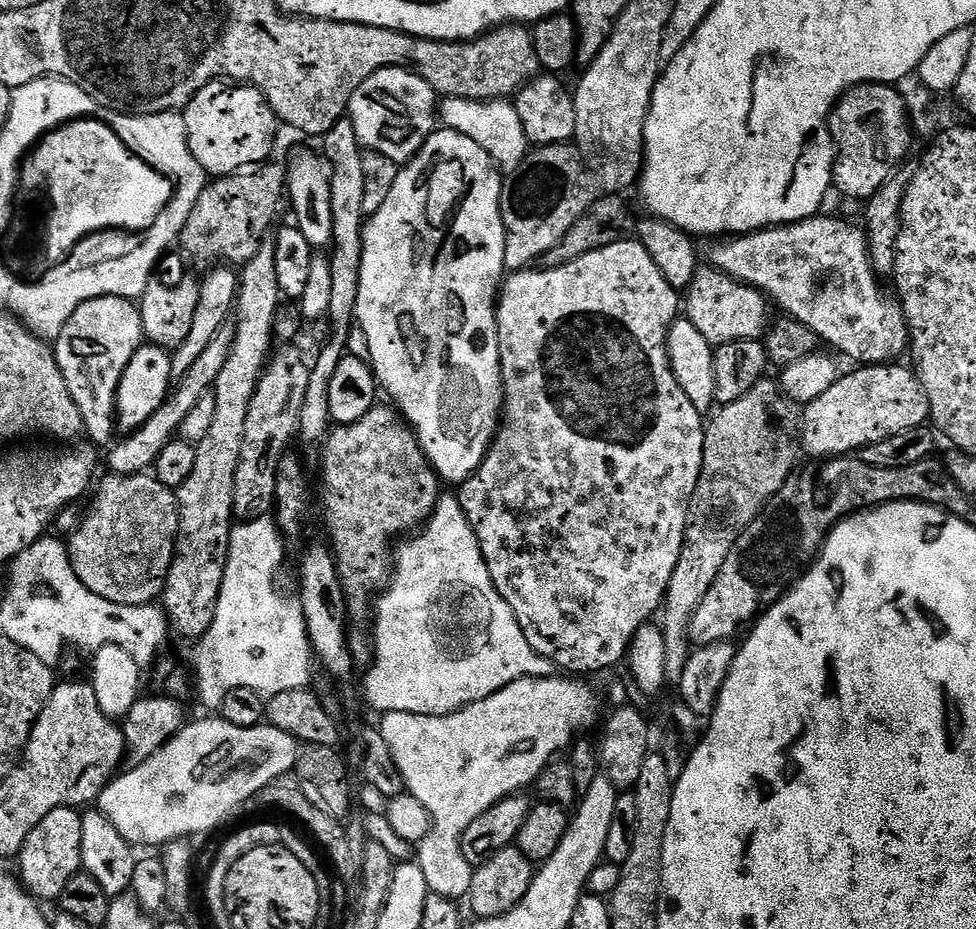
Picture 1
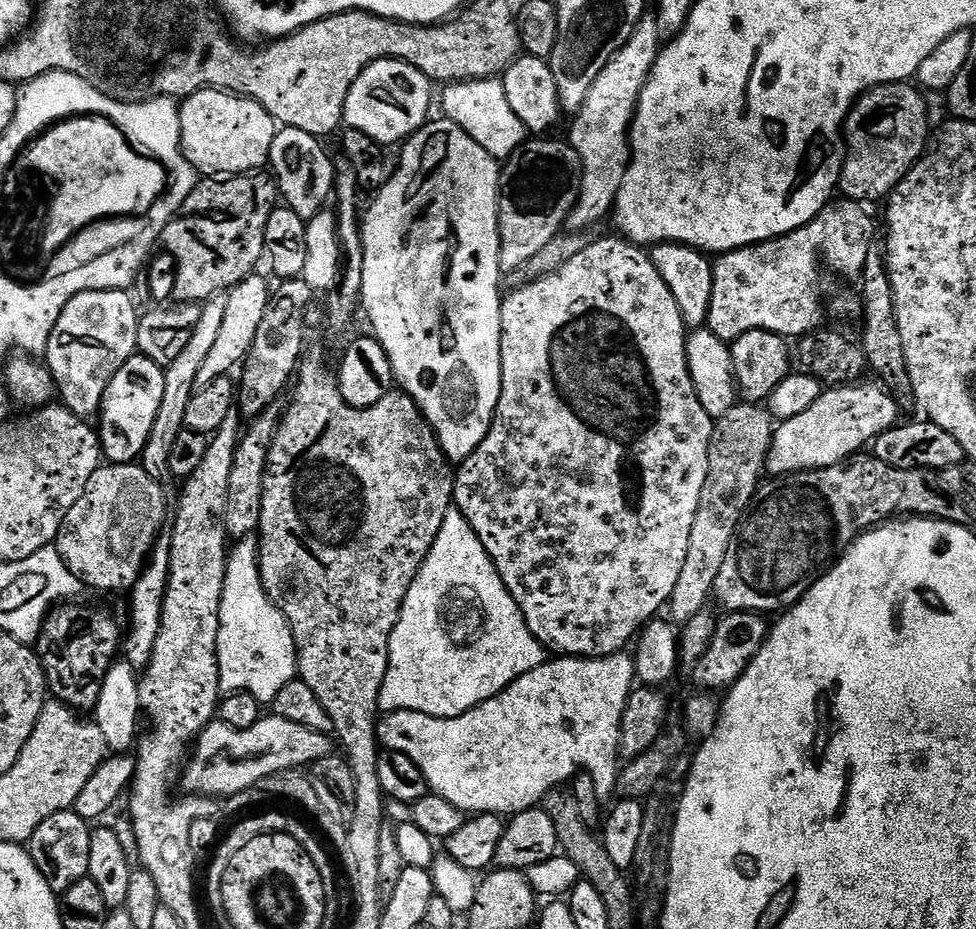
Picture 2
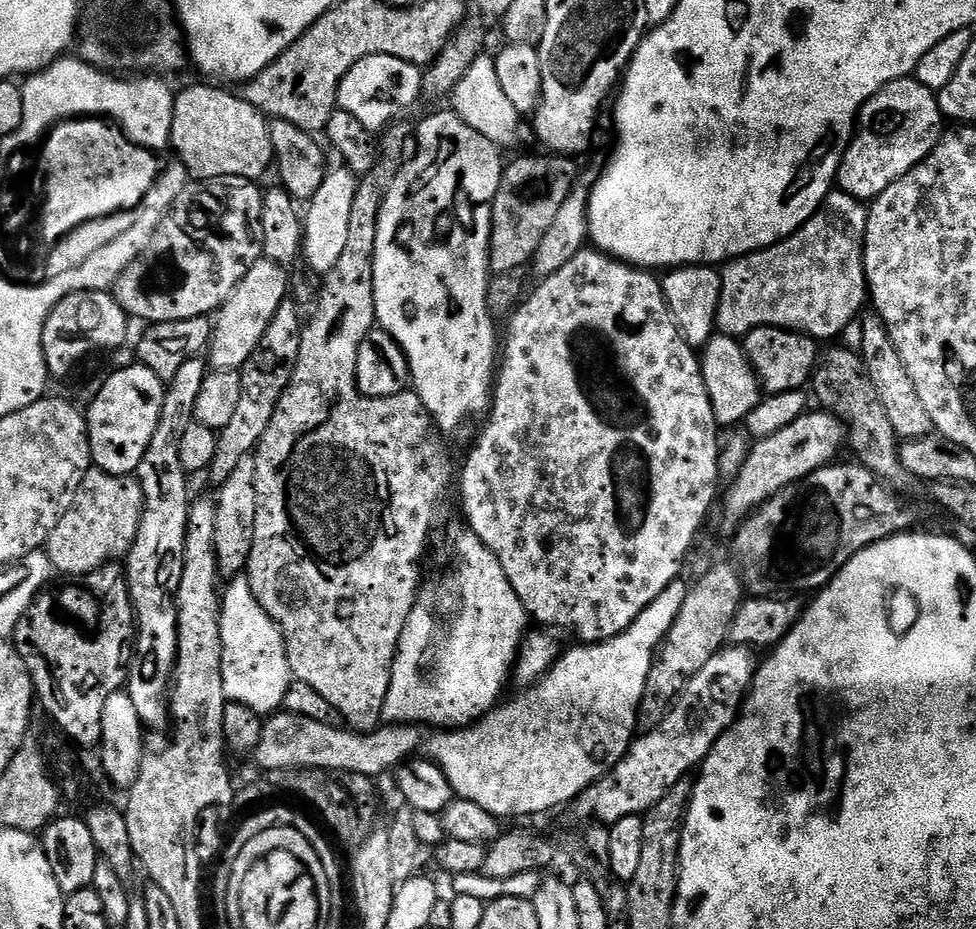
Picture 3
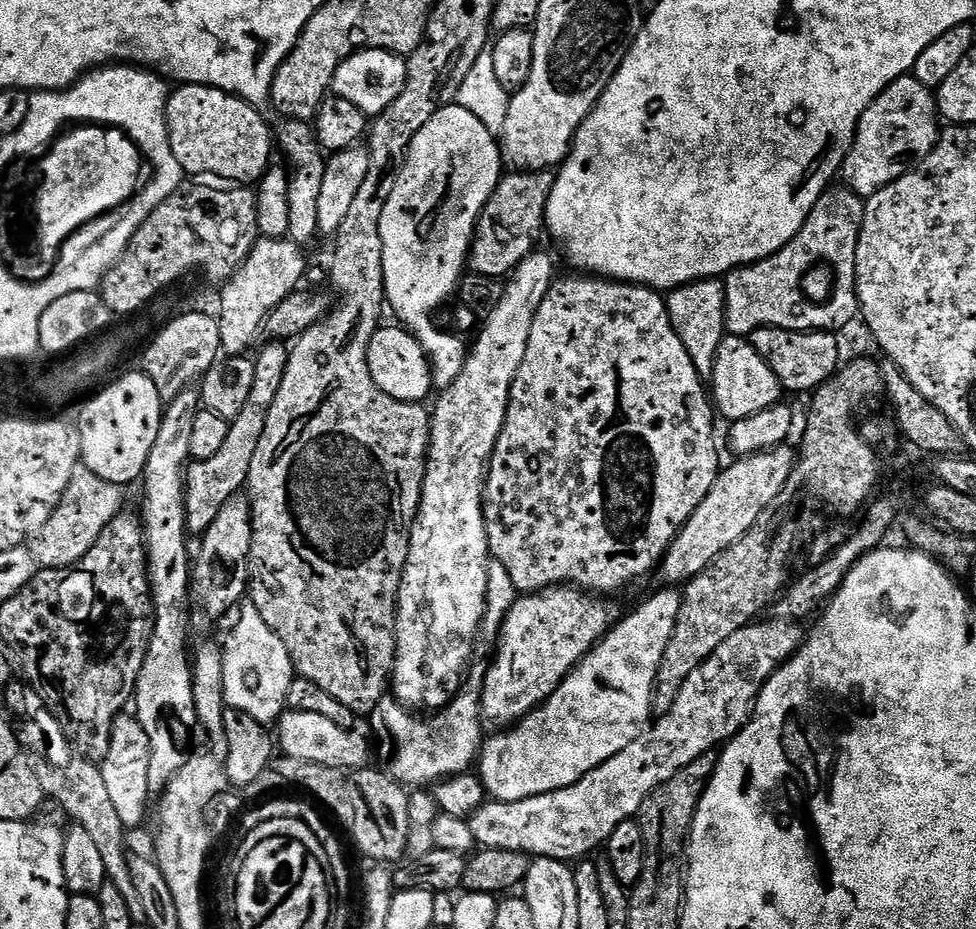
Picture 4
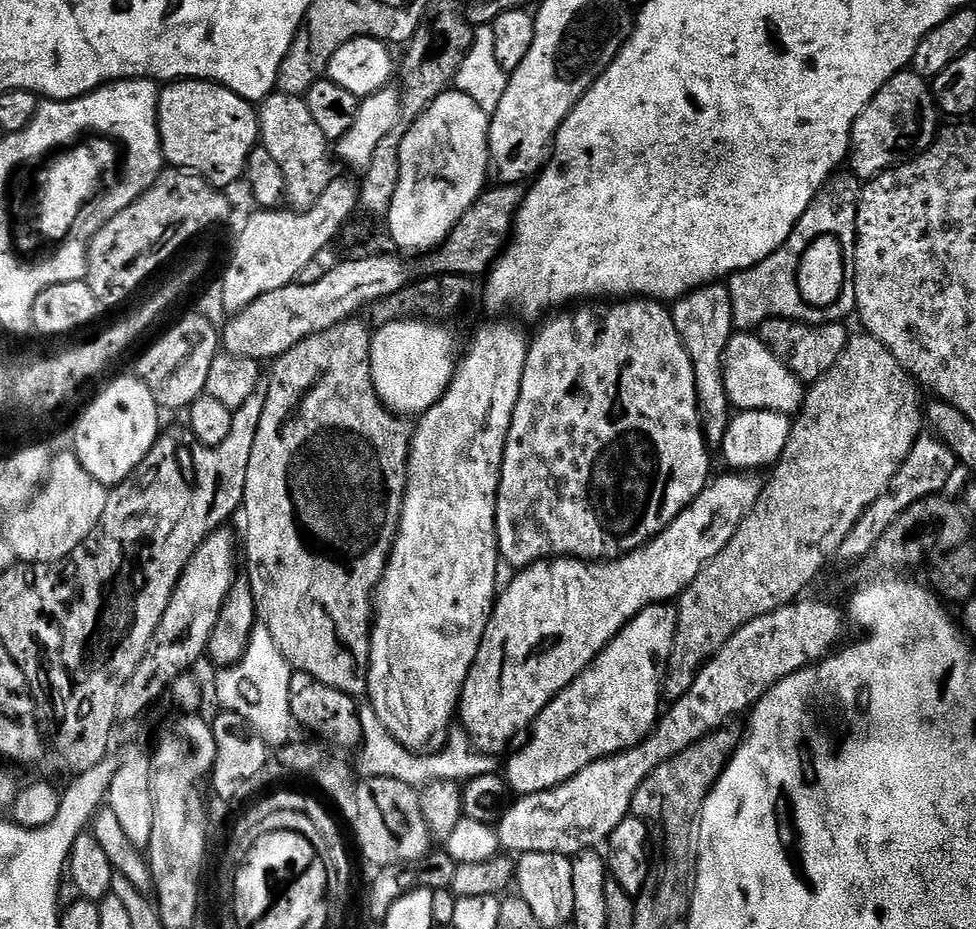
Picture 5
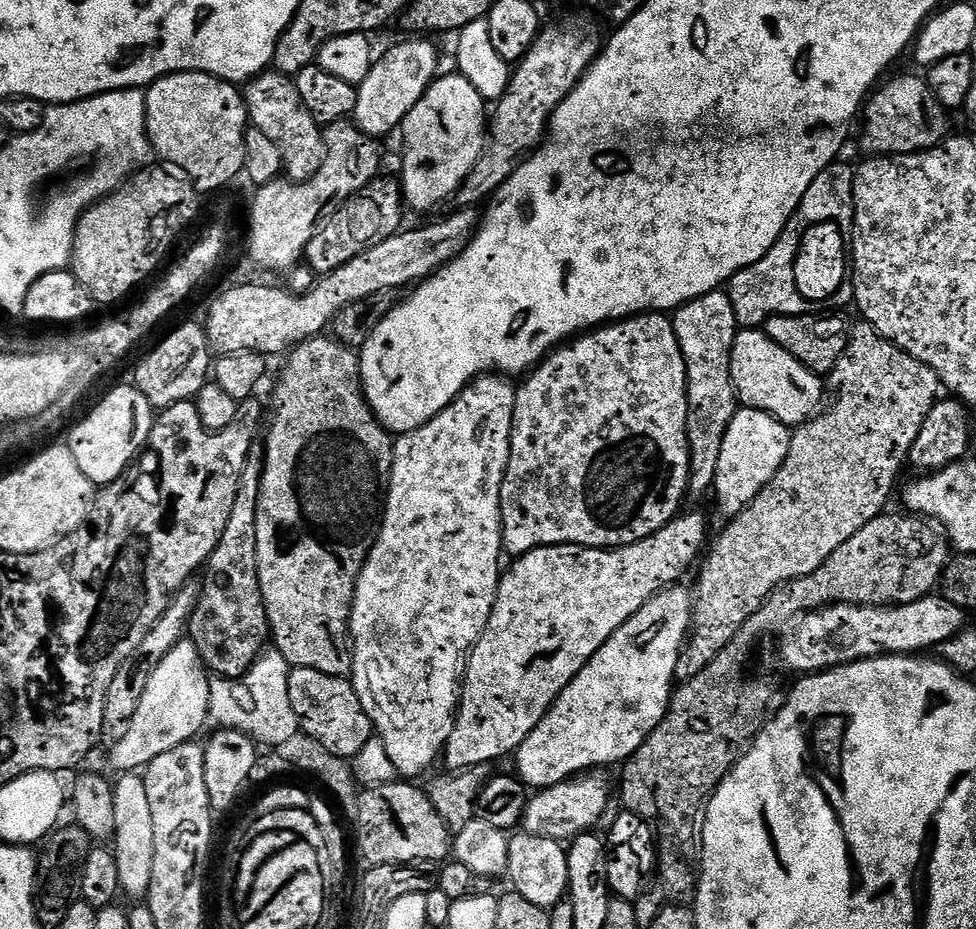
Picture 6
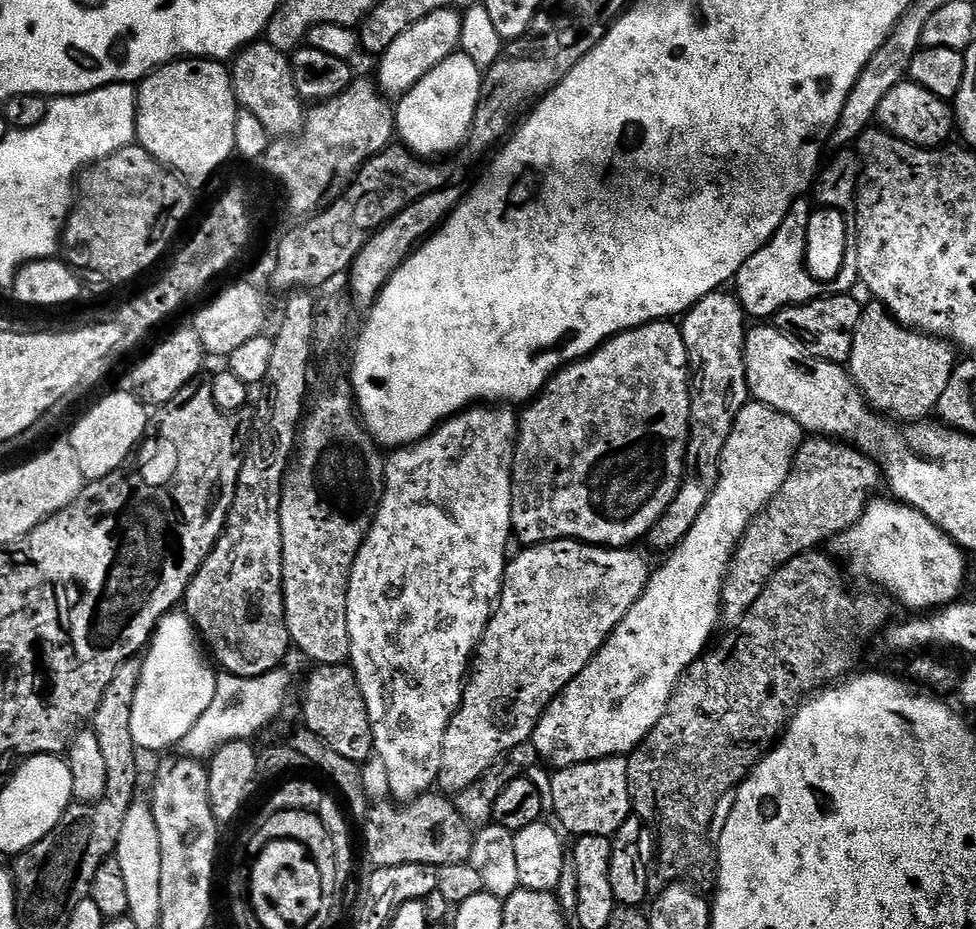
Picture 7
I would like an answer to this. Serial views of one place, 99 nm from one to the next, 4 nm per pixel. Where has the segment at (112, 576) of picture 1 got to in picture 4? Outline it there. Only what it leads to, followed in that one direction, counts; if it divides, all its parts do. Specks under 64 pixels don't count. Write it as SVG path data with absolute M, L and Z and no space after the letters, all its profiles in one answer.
M81 467L72 475L70 486L58 502L54 514L34 537L34 555L44 568L69 568L76 564L98 542L106 526L125 507L121 485L98 478L89 468Z

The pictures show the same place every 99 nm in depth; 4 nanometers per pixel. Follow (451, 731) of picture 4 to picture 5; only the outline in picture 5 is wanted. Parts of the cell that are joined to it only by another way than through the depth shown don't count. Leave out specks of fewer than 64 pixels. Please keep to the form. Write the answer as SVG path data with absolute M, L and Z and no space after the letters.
M371 706L360 708L360 721L364 731L364 742L358 749L360 757L354 760L354 768L361 777L394 778L398 782L423 786L430 782L467 782L476 776L493 771L493 757L488 754L473 754L467 735L459 734L460 736L454 737L449 742L448 748L442 749L441 752L429 751L427 754L417 754L413 749L397 742L394 734L386 730L382 718L378 718L378 714Z

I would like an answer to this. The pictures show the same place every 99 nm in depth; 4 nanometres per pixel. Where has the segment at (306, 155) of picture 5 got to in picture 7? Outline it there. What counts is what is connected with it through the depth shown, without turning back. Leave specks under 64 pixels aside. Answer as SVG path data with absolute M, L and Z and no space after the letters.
M253 42L231 61L230 71L237 105L254 114L266 126L269 137L295 138L304 131L306 104L298 94L298 86L294 86L292 61L285 53L267 42Z

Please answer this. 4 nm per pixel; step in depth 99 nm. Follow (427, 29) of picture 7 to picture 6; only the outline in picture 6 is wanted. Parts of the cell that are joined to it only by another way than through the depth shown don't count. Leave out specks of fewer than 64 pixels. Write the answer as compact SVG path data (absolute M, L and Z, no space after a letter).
M404 38L401 44L396 44L384 57L377 59L373 63L372 69L366 74L366 78L357 87L358 102L354 113L354 123L357 128L361 128L367 136L381 138L388 136L392 131L399 129L404 123L406 114L414 110L416 103L426 94L426 90L436 79L440 64L440 56L436 53L436 48L431 44L428 38Z

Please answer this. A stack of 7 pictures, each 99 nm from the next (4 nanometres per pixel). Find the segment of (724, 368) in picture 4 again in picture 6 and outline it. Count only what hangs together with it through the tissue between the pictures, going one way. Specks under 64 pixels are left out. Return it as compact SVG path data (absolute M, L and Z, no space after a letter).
M746 328L737 331L730 354L730 374L736 387L737 401L743 407L762 410L789 426L807 424L826 400L825 381L802 366L794 354L782 350L782 346L762 330Z

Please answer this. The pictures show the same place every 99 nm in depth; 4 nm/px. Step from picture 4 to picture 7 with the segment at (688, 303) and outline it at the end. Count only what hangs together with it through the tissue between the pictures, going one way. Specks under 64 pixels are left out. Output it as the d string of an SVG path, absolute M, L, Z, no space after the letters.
M731 291L712 292L685 312L680 333L688 351L690 373L690 422L688 423L688 450L682 461L684 481L672 496L672 501L657 515L646 537L646 544L667 554L690 534L690 526L698 522L698 514L714 494L720 477L722 450L726 438L746 401L749 399L748 383L744 381L744 338L746 335L744 307Z

